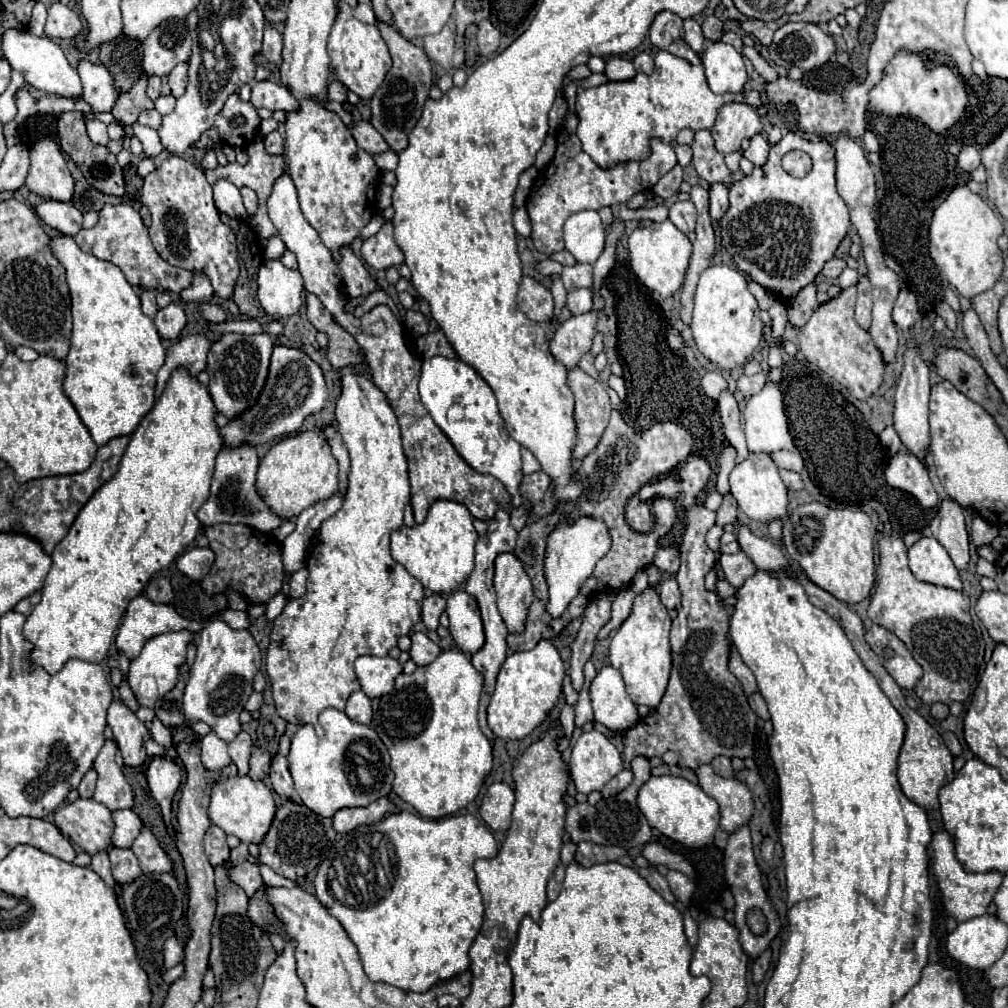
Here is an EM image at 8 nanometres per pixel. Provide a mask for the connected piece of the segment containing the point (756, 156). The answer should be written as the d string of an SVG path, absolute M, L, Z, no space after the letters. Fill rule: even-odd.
M761 134L753 136L749 142L751 142L751 146L743 152L743 156L747 160L751 160L755 166L763 166L767 160L767 154L769 154L769 142Z

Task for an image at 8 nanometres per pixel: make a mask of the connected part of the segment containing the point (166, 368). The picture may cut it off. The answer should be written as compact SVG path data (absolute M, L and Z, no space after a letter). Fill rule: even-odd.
M189 334L189 336L179 338L169 348L167 360L157 374L157 394L163 392L165 382L169 380L169 374L179 366L185 366L191 372L191 376L197 376L201 370L205 370L211 344L213 342L205 334Z

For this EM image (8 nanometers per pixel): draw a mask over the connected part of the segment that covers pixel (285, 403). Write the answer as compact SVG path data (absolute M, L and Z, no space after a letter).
M275 346L267 384L259 396L259 406L247 410L243 416L231 420L229 426L221 428L223 442L225 446L239 446L243 442L257 446L261 442L273 440L275 436L297 432L305 416L319 412L325 406L325 400L327 400L327 384L323 380L321 368L297 348Z

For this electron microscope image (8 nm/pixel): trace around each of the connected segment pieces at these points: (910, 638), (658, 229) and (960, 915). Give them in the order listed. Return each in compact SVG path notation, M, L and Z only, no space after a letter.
M883 536L877 546L879 546L879 568L877 568L875 592L871 596L871 604L867 610L869 618L875 624L891 630L901 642L905 642L905 646L913 654L915 662L923 668L923 678L917 682L915 694L925 704L965 702L977 684L979 666L983 662L983 650L985 650L981 630L979 630L979 626L975 626L973 616L971 616L969 598L963 592L957 592L951 588L941 588L935 584L925 584L925 582L917 580L907 566L907 548L899 536Z
M669 220L661 224L651 224L647 228L635 228L629 236L629 266L641 284L655 292L659 298L673 296L685 278L691 256L691 242L683 232L679 232Z
M945 830L933 836L933 840L929 844L929 856L931 856L931 864L933 864L933 874L937 878L941 894L943 894L943 906L945 906L947 914L953 916L957 922L965 922L975 916L983 916L1001 886L1003 874L999 874L999 872L985 872L985 874L965 872L955 858L953 840Z

